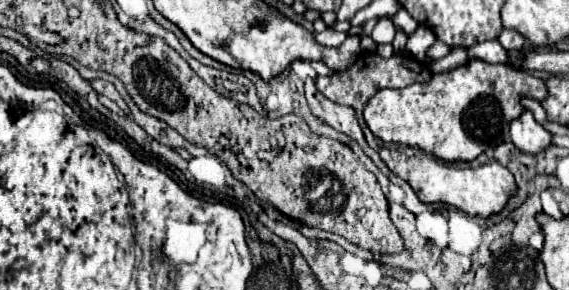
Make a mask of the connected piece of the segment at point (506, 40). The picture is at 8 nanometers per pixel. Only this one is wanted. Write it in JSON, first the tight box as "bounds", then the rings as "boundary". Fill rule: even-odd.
{"bounds":[498,30,526,50],"boundary":[[[502,30],[498,40],[506,50],[520,50],[526,44],[524,36],[520,36],[520,32],[516,32],[516,30]]]}

